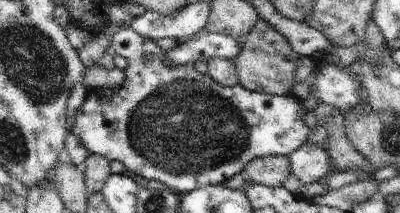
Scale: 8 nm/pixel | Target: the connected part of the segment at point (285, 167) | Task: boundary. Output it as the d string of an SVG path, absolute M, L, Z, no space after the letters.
M268 155L251 160L242 171L246 179L254 183L272 188L282 187L284 181L291 176L291 164L287 156Z

